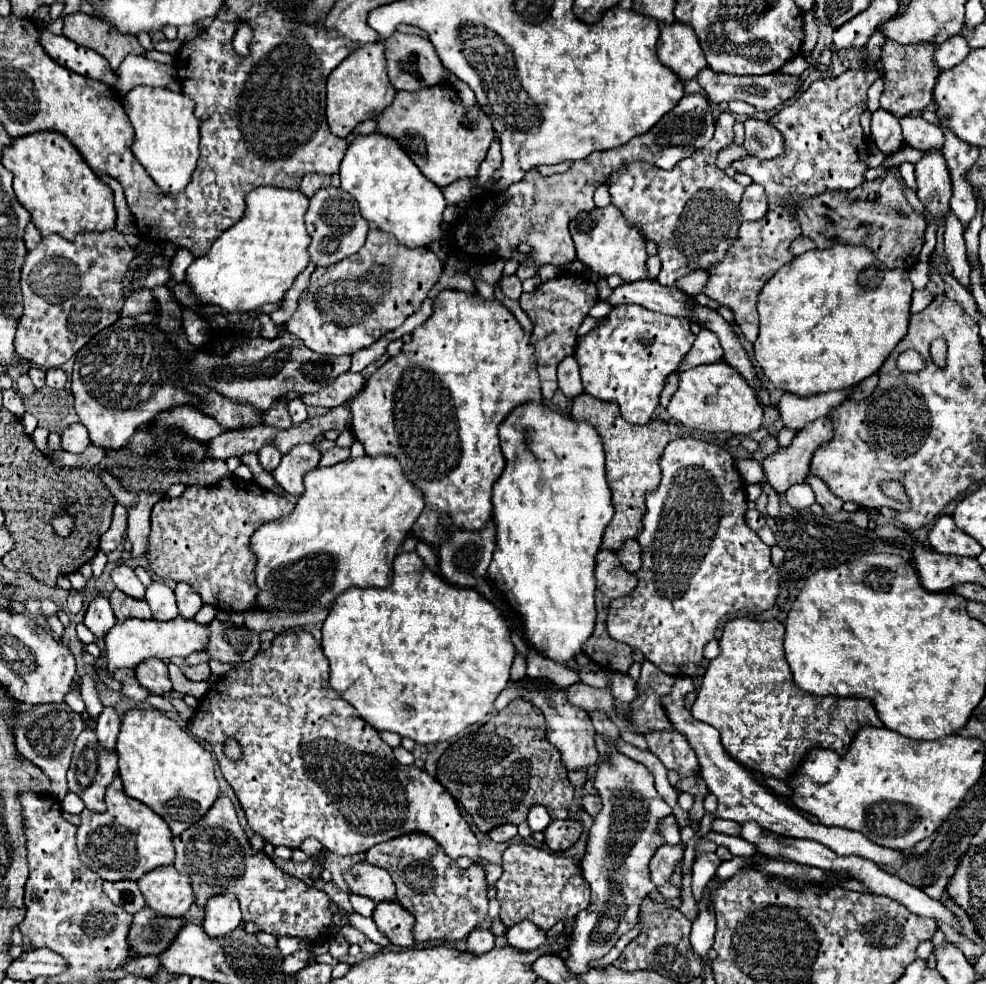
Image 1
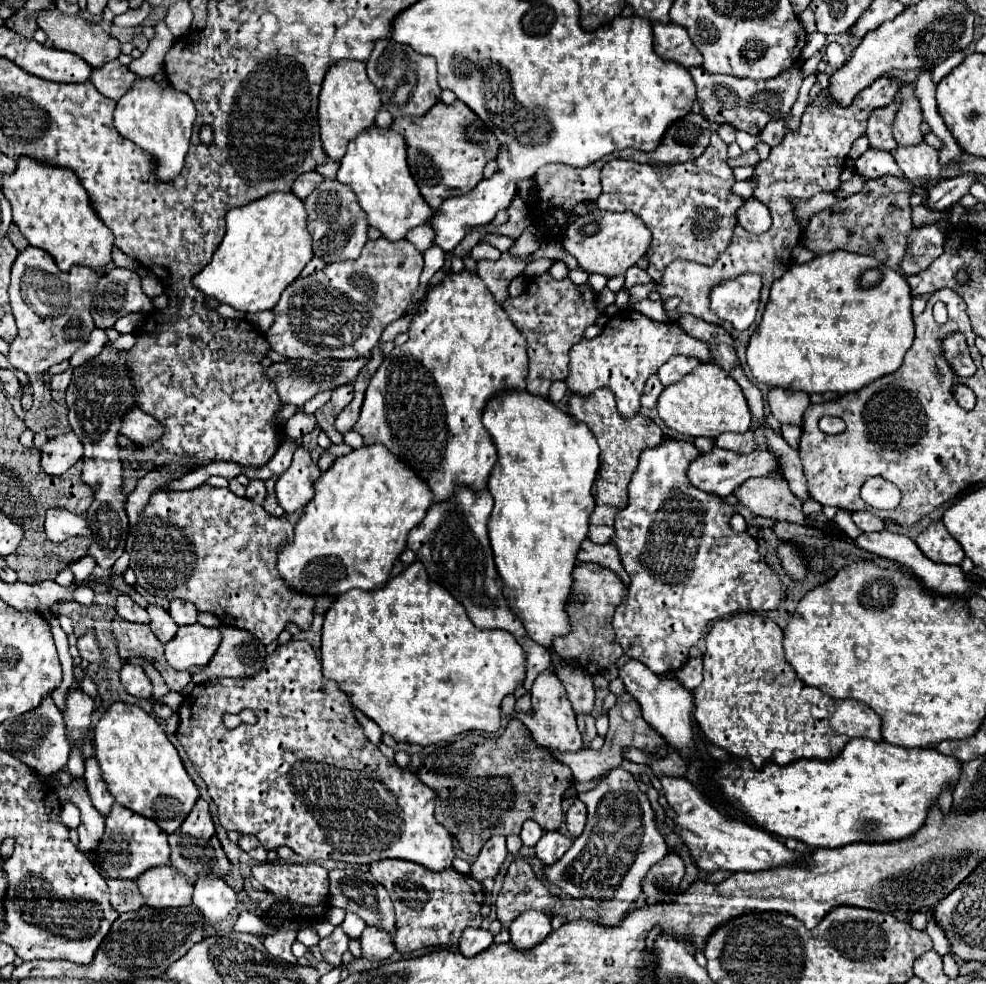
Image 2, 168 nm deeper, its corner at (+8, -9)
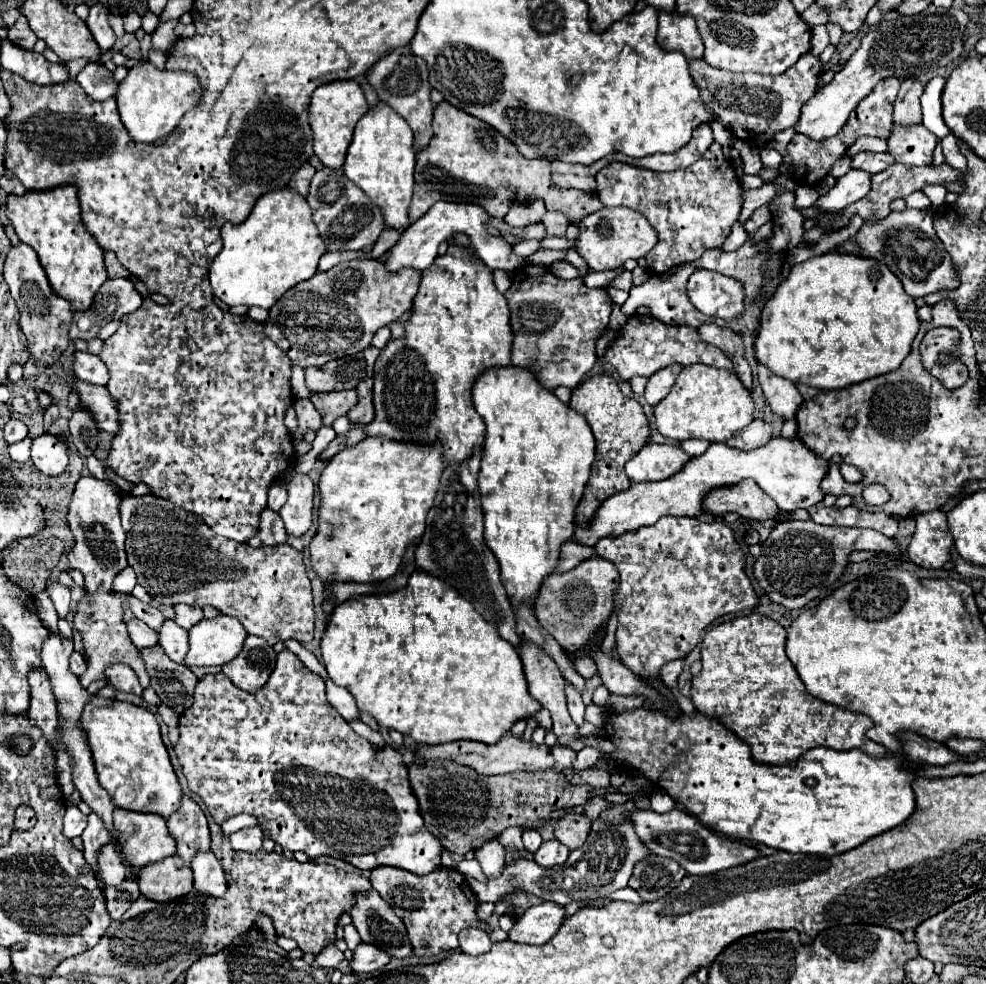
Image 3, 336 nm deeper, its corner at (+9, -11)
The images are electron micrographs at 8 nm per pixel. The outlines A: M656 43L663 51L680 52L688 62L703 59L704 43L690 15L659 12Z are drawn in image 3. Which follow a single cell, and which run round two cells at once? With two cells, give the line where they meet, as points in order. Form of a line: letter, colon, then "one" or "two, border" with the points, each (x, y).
A: one

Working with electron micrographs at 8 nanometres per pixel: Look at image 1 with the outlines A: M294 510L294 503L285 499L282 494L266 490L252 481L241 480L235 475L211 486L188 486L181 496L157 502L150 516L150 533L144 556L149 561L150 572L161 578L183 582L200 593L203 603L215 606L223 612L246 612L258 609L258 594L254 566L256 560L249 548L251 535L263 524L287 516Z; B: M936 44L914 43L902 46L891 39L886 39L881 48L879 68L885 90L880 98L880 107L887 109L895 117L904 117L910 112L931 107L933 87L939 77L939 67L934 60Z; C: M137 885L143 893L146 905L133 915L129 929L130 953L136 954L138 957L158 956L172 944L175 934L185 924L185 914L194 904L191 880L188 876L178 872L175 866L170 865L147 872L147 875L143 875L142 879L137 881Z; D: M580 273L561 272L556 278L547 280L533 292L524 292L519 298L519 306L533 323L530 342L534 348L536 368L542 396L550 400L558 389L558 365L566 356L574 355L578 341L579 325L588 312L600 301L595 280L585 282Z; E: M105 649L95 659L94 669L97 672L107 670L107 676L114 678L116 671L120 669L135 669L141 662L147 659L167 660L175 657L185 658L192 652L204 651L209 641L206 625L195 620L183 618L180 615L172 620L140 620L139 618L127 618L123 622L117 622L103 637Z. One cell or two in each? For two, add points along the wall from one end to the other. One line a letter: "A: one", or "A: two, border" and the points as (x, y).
A: one
B: one
C: two, border (145, 905), (156, 913), (184, 920)
D: one
E: one

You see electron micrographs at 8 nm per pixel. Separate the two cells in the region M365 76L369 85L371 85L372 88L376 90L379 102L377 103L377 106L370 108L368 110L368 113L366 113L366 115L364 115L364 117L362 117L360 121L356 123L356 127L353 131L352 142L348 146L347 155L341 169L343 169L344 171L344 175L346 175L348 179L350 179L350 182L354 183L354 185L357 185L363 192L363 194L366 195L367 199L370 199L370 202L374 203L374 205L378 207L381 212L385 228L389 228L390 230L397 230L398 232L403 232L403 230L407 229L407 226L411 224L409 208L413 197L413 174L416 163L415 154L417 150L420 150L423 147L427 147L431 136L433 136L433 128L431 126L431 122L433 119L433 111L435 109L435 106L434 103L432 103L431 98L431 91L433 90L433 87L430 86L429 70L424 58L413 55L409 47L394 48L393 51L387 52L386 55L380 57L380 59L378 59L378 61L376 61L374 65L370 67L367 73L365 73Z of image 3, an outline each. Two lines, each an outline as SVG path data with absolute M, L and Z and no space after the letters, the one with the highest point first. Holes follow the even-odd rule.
M409 47L394 48L380 57L365 73L366 80L378 95L379 100L389 105L398 116L403 117L414 134L414 148L420 150L427 147L433 128L431 122L435 109L432 103L429 70L423 57L413 55Z
M379 100L377 106L370 108L356 123L341 169L378 207L385 228L390 230L403 232L411 224L409 208L413 197L415 154L413 131L406 120L383 101Z

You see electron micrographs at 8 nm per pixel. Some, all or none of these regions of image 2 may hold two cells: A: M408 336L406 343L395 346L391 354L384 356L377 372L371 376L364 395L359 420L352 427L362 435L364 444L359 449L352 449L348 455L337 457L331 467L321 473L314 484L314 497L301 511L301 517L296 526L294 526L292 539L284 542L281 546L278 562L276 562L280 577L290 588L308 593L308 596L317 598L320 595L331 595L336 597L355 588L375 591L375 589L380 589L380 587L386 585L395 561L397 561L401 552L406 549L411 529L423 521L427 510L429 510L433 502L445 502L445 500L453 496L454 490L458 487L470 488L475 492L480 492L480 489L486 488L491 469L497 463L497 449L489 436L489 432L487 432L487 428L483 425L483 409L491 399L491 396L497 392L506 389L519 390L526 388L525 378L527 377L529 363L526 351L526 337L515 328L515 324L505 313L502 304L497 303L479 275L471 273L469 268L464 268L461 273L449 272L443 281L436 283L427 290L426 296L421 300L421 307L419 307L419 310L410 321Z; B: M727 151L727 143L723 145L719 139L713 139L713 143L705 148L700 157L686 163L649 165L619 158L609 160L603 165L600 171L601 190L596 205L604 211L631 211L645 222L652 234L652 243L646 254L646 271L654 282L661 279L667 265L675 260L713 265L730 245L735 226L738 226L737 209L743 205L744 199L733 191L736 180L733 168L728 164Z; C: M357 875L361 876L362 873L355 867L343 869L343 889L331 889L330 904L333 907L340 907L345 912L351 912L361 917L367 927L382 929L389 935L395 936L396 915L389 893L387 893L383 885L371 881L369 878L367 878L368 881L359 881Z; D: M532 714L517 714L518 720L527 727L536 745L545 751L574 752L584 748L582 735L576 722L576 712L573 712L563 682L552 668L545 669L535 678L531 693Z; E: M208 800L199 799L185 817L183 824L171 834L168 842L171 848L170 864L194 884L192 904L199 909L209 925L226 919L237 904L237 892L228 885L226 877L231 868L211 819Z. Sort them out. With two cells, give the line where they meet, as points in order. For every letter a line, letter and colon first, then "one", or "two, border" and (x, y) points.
A: two, border (364, 444), (381, 443), (388, 448), (408, 465), (430, 489), (434, 501)
B: one
C: one
D: one
E: two, border (225, 878), (220, 875), (210, 874), (200, 876), (193, 882)

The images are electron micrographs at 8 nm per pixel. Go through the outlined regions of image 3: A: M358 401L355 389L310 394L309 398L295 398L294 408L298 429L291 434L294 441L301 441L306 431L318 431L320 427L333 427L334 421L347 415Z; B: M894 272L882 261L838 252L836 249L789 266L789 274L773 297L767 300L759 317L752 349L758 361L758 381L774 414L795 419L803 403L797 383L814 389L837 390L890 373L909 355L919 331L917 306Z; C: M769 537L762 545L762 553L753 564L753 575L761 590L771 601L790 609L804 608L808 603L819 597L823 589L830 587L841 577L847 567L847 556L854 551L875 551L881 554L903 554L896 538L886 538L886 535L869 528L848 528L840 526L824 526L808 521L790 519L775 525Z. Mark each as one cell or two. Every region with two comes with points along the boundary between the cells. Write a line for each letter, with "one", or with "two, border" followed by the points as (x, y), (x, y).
A: two, border (309, 397), (309, 400), (321, 417), (323, 425)
B: two, border (759, 364), (766, 366), (775, 374), (787, 378), (795, 384)
C: one

